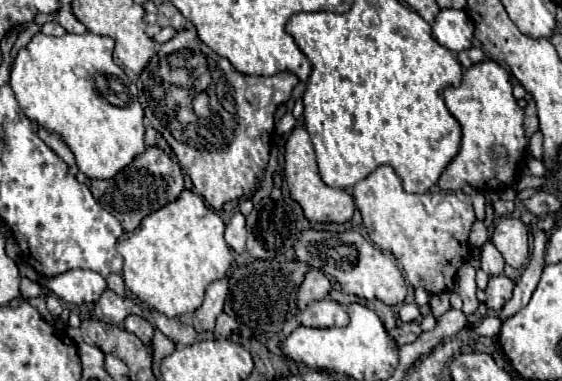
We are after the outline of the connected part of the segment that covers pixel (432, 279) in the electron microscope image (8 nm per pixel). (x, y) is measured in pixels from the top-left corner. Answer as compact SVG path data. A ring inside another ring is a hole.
M379 166L371 176L355 184L353 198L373 244L389 250L399 260L413 288L423 288L429 294L441 294L451 288L457 270L469 258L469 234L475 212L467 194L409 194L391 166Z

